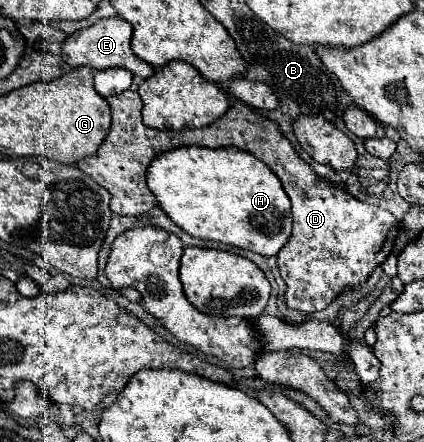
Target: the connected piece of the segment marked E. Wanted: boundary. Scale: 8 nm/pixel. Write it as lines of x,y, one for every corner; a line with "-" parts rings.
110,17
110,19
100,19
98,23
90,25
88,29
76,31
72,35
68,35
68,39
64,41
62,47
62,57
70,67
94,67
96,71
102,69
110,69
110,67
124,67
128,71
132,71
134,75
146,79
154,73
154,67
142,59
138,59
128,43
128,21
120,19
120,17

